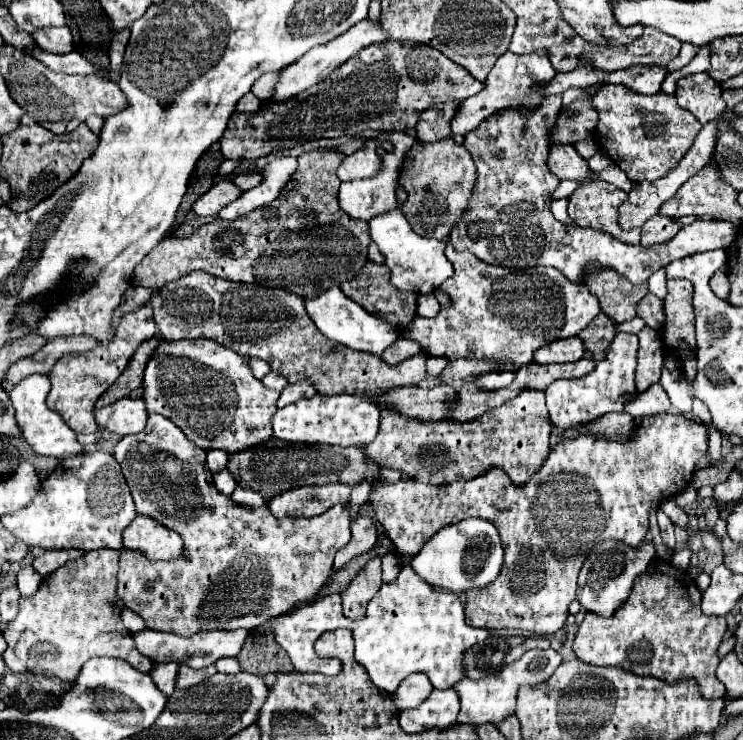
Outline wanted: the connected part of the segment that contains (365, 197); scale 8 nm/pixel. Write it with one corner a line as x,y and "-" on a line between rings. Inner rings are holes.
382,132
380,136
378,136
378,140
380,142
384,142
384,140
390,140
392,144
394,144
394,152
388,152
388,154
384,154
384,166
382,166
382,170
376,174
376,176
372,176
372,178
364,178
364,180
352,180
352,182
342,182
340,184
340,192
338,192
338,200
340,200
340,208
348,214
348,216
352,216
352,218
356,218
356,220
372,220
374,216
378,216
378,214
384,214
384,212
390,212
390,210
394,210
396,208
396,182
400,177
400,166
402,166
402,158
404,158
404,154
410,150
410,146
414,144
414,138
412,136
406,136
406,134
402,134
402,132
392,132
392,134
386,134
386,132

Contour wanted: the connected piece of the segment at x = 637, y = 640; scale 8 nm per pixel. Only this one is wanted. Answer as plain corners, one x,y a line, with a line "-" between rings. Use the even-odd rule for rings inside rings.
660,560
660,564
652,562
642,578
634,580
634,588
626,606
618,608
612,618
598,618
586,616
578,628
574,638
574,654
592,666
616,666
638,676
656,676
666,682
676,682
682,678
694,678
702,690
704,698
724,698
726,688
716,678
716,666
720,662
716,650
726,634
726,620
724,618
710,618
700,610
700,590
696,588
694,580
688,576
686,570
674,568
668,562

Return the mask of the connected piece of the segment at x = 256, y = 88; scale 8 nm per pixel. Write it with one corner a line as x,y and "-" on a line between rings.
278,72
262,74
262,76
254,82
254,86
252,86
252,94
254,94
254,96
258,96
262,102
264,102
264,100
268,100
268,98
270,98
270,94
272,94
272,88
274,88
276,78
278,78

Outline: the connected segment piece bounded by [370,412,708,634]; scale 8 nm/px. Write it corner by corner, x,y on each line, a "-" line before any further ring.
654,414
644,416
630,440
606,440
598,436
578,436
558,442
546,458
540,472
536,472
526,486
514,486
506,472
488,470
482,478
470,482
454,482
446,486
428,486
414,480
400,480
396,484
374,484
370,500
378,522
384,526
396,550
406,556
418,550
440,530
464,518
486,518
498,530
504,546
504,566
498,578
484,588
466,590
465,619
474,628
508,628
532,634
554,634
566,624
568,606
576,600
576,578
582,562
590,554
598,538
620,540
628,546
640,546
648,534
650,510
660,508
666,498
680,494
692,480
696,462
706,452
708,430
682,414

